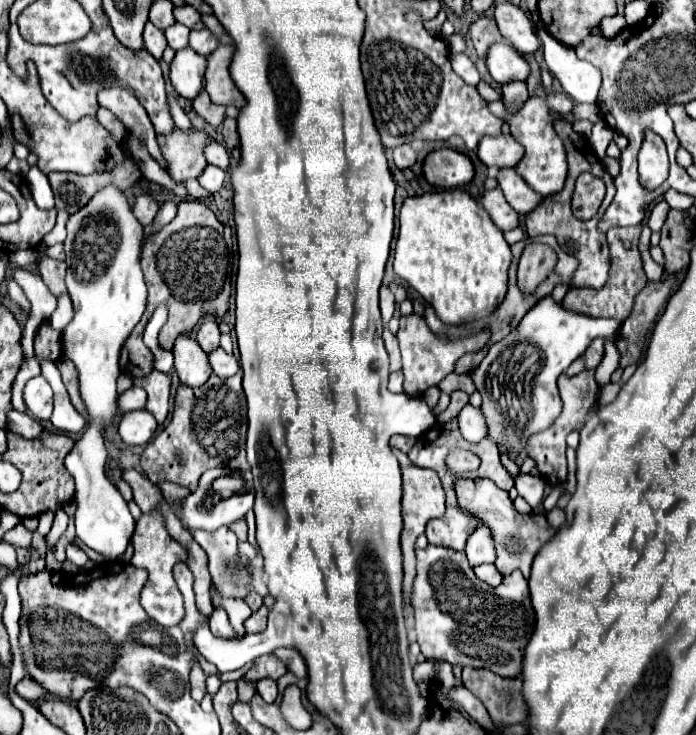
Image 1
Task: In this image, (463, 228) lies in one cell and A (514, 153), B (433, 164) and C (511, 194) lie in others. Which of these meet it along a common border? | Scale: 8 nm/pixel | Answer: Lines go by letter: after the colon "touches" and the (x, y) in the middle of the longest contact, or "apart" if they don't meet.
A: apart
B: touches (451, 188)
C: apart

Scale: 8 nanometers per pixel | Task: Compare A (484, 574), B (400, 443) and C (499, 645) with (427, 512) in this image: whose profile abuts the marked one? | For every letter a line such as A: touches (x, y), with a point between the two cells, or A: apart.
A: apart
B: touches (400, 451)
C: touches (413, 579)

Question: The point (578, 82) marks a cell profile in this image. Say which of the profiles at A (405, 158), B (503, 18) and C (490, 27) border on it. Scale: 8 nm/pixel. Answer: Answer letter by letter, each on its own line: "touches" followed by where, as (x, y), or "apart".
A: apart
B: touches (538, 36)
C: apart

